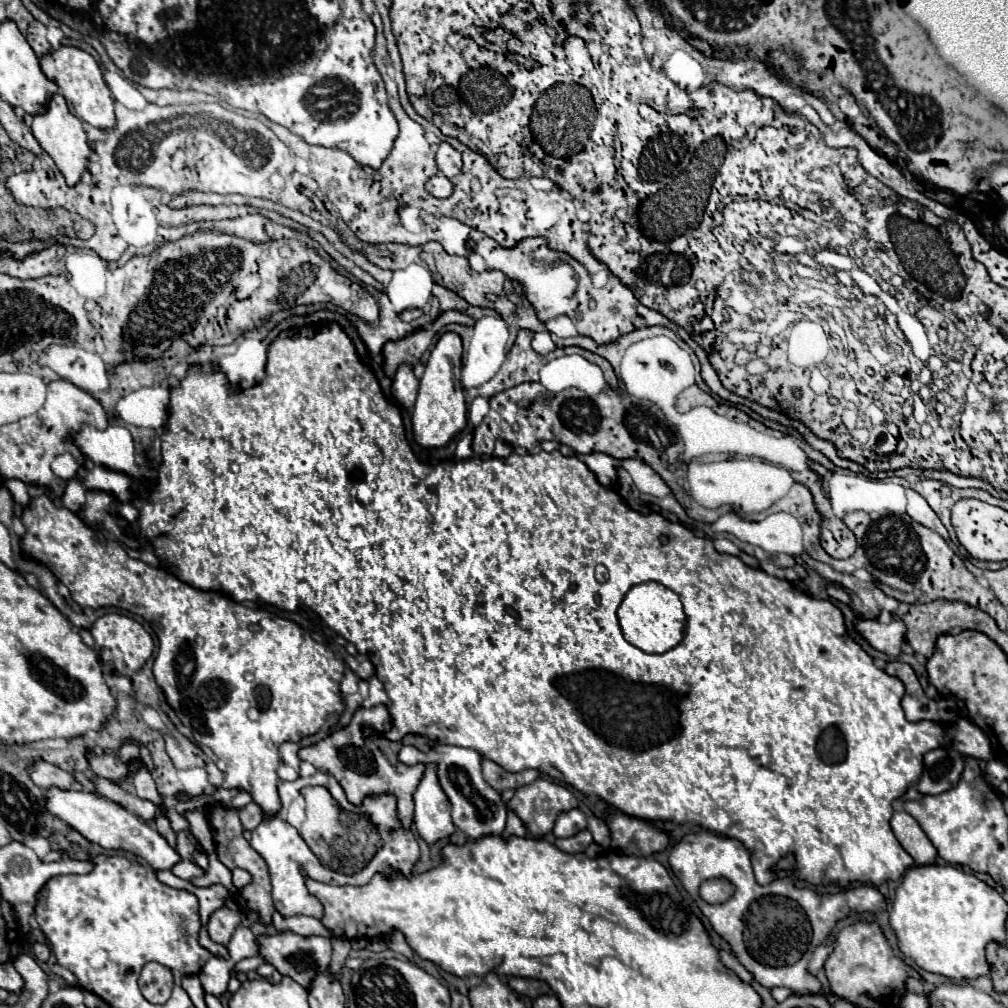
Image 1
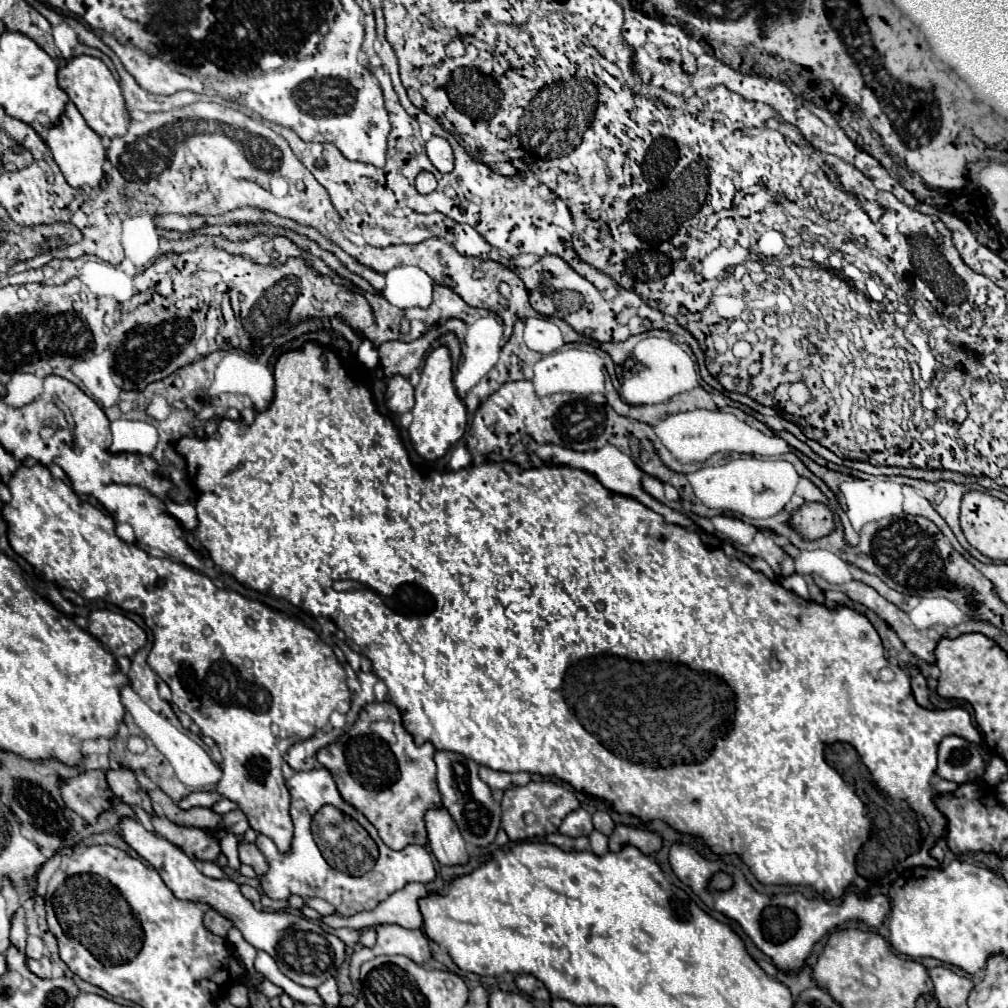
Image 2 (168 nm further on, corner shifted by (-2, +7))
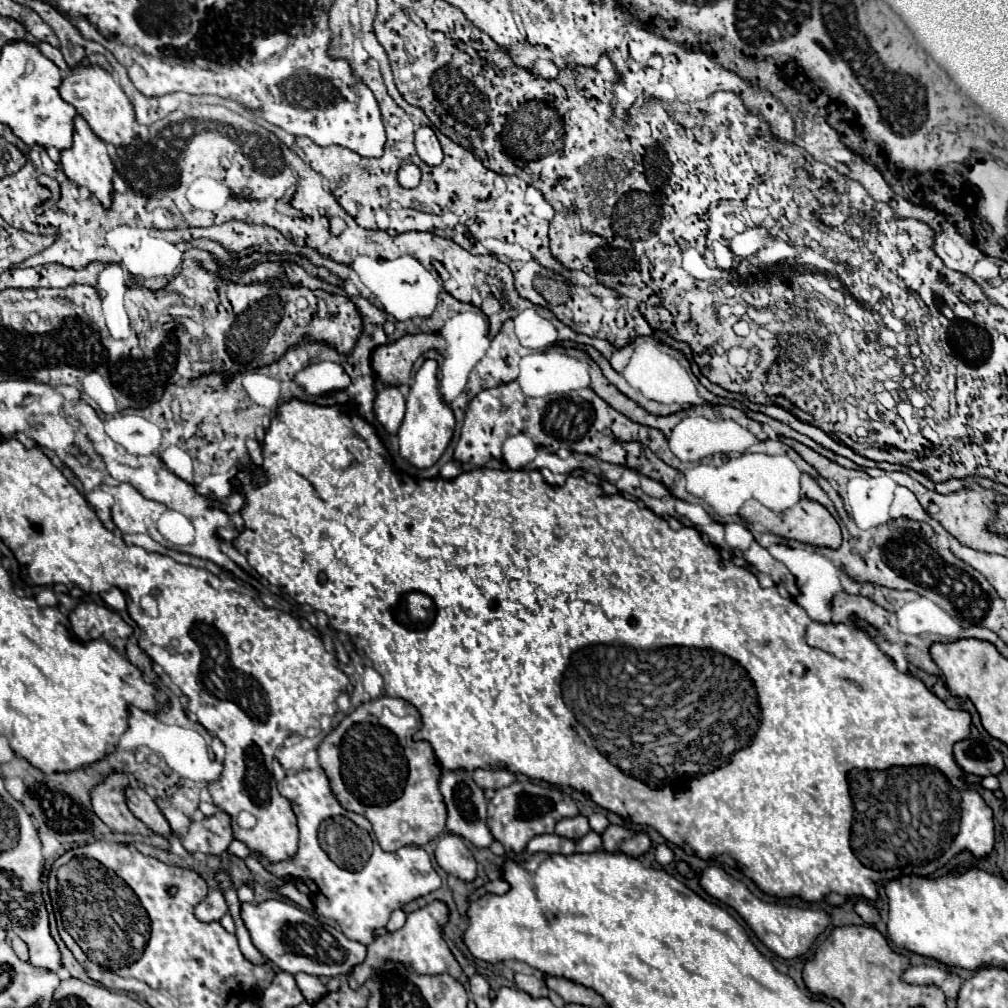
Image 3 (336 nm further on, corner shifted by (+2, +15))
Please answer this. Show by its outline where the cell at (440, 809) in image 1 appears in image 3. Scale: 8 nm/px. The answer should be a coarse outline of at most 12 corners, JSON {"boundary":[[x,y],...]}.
{"boundary":[[453,833],[439,839],[435,859],[443,871],[469,883],[477,863]]}

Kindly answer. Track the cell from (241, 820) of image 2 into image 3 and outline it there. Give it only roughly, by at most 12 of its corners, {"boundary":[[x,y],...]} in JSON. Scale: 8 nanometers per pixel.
{"boundary":[[223,811],[191,823],[181,839],[189,853],[221,855],[233,841]]}

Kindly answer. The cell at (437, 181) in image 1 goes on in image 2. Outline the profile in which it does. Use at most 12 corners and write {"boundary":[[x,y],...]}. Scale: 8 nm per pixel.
{"boundary":[[419,173],[415,185],[419,193],[433,193],[437,179],[433,173]]}

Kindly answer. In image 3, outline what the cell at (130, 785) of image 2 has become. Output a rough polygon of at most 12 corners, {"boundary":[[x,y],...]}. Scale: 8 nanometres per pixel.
{"boundary":[[127,789],[129,809],[153,833],[171,829],[157,803],[143,789]]}

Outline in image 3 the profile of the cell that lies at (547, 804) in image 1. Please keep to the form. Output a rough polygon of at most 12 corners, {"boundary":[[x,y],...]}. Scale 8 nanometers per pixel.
{"boundary":[[515,781],[495,791],[487,825],[521,855],[533,837],[577,817],[559,789]]}

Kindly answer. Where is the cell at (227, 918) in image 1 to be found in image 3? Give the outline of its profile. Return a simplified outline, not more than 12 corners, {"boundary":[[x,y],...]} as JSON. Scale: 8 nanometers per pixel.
{"boundary":[[211,889],[195,907],[199,921],[219,921],[227,913],[225,895]]}

